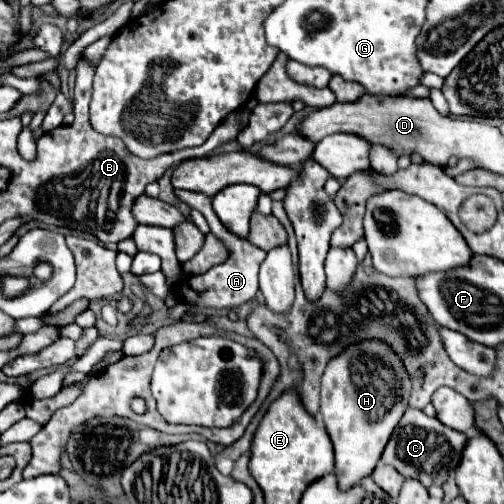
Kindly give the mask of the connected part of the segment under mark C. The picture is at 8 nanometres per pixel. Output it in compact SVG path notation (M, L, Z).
M406 408L402 420L398 422L398 428L390 436L390 442L388 442L380 462L396 468L404 478L414 478L414 480L422 482L424 488L442 486L446 482L446 478L442 478L440 470L458 468L466 440L468 440L466 434L444 426L438 418L430 418L418 408Z

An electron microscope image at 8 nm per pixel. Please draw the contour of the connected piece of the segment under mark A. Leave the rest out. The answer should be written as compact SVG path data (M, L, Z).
M174 190L174 192L180 196L180 200L184 200L194 210L204 214L204 218L210 224L212 234L216 238L220 238L226 244L226 248L230 250L230 258L224 264L210 268L206 274L190 276L178 288L174 288L176 294L180 298L184 298L184 302L192 304L194 308L208 308L208 306L212 306L212 308L236 308L236 306L240 306L244 302L250 302L256 296L256 292L258 292L258 270L260 270L262 260L266 258L264 250L260 250L254 244L250 244L248 240L238 238L236 234L228 232L222 226L222 222L218 220L218 216L214 214L214 210L212 210L212 198L208 198L204 194L198 194L198 192L186 192L186 190Z

